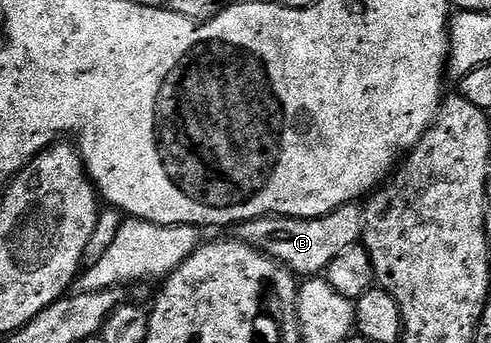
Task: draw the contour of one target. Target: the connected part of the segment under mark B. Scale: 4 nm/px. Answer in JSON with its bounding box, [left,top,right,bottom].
[234,204,364,276]

